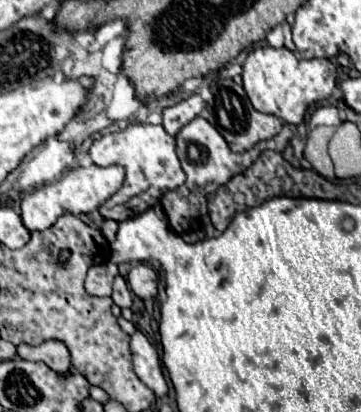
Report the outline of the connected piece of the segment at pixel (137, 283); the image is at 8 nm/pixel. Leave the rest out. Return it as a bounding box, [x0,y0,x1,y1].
[129,263,157,299]

